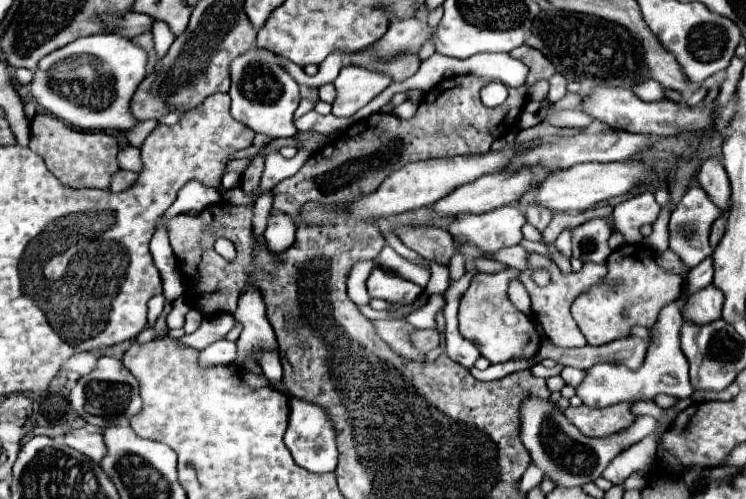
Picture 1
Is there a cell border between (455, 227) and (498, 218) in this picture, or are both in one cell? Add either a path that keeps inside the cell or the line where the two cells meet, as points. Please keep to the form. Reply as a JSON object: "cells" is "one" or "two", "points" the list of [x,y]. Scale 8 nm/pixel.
{"cells":"one","points":[[478,234]]}

